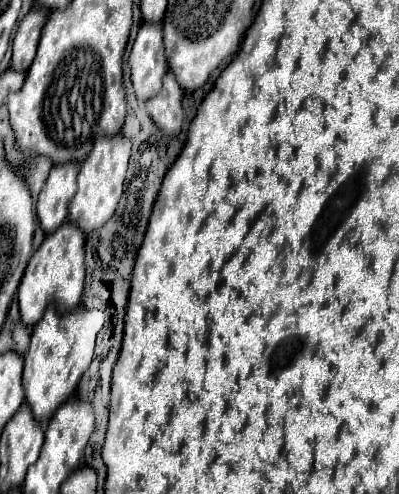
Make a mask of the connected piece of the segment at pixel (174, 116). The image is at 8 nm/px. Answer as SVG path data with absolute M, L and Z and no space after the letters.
M168 71L164 75L162 89L152 99L146 101L148 115L168 135L178 135L180 133L180 127L182 127L182 121L184 121L182 95L184 93L178 87L178 81L174 79L174 73Z

